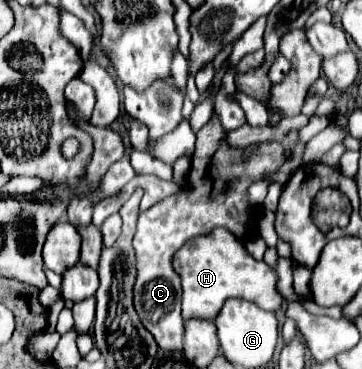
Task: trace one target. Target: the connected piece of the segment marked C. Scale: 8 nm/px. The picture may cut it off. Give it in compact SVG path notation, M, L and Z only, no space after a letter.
M213 113L209 123L197 131L195 153L185 187L139 215L139 231L133 239L137 253L137 281L133 287L135 309L161 349L177 351L183 347L185 321L181 317L181 279L173 269L173 255L193 237L207 235L215 227L225 227L243 243L255 225L255 211L249 203L247 189L265 175L281 169L285 161L285 147L281 143L259 143L257 149L245 157L243 149L235 149L227 143L227 131L223 129L219 115Z

